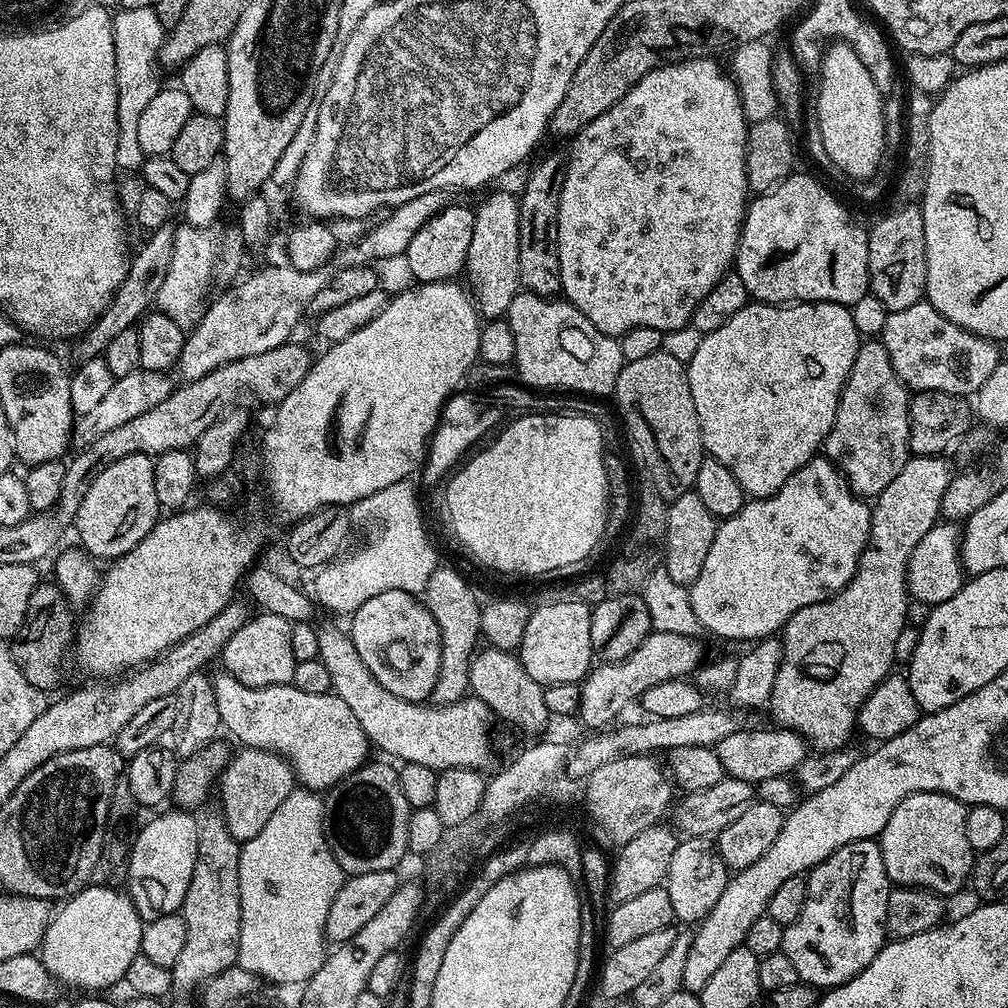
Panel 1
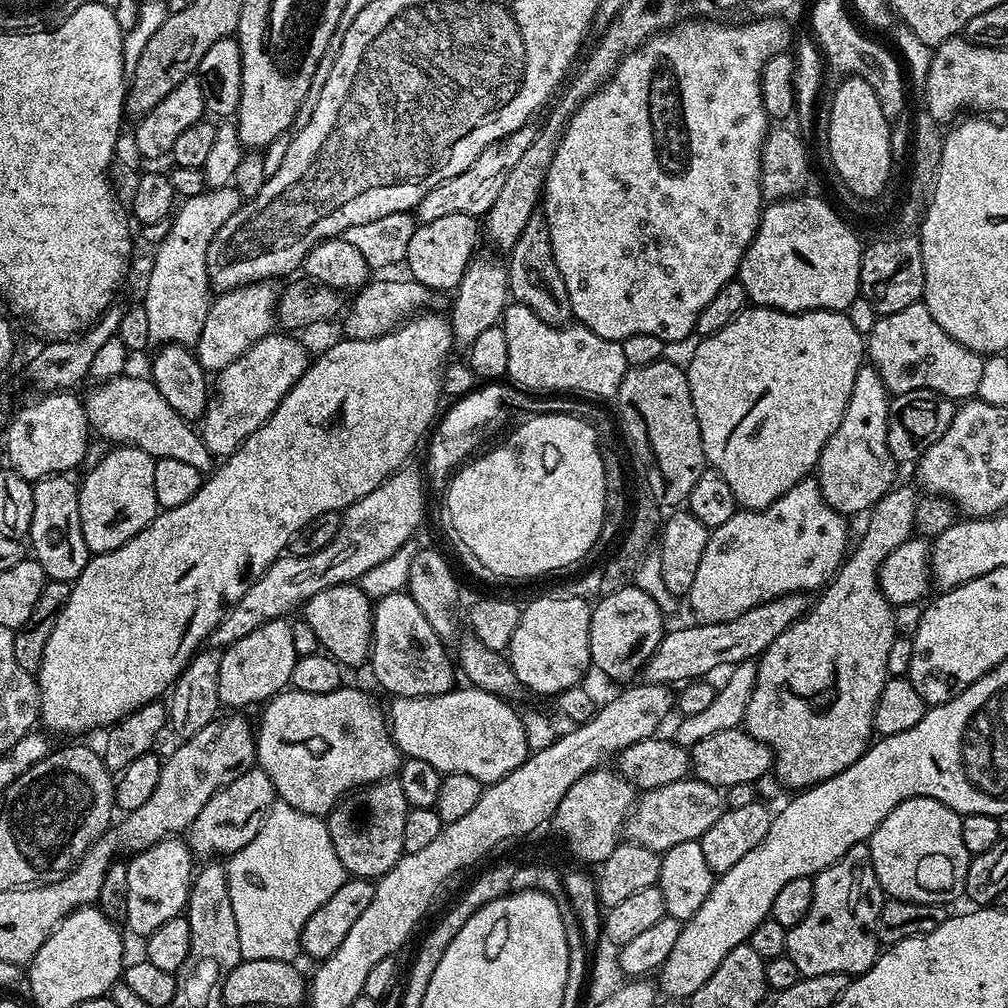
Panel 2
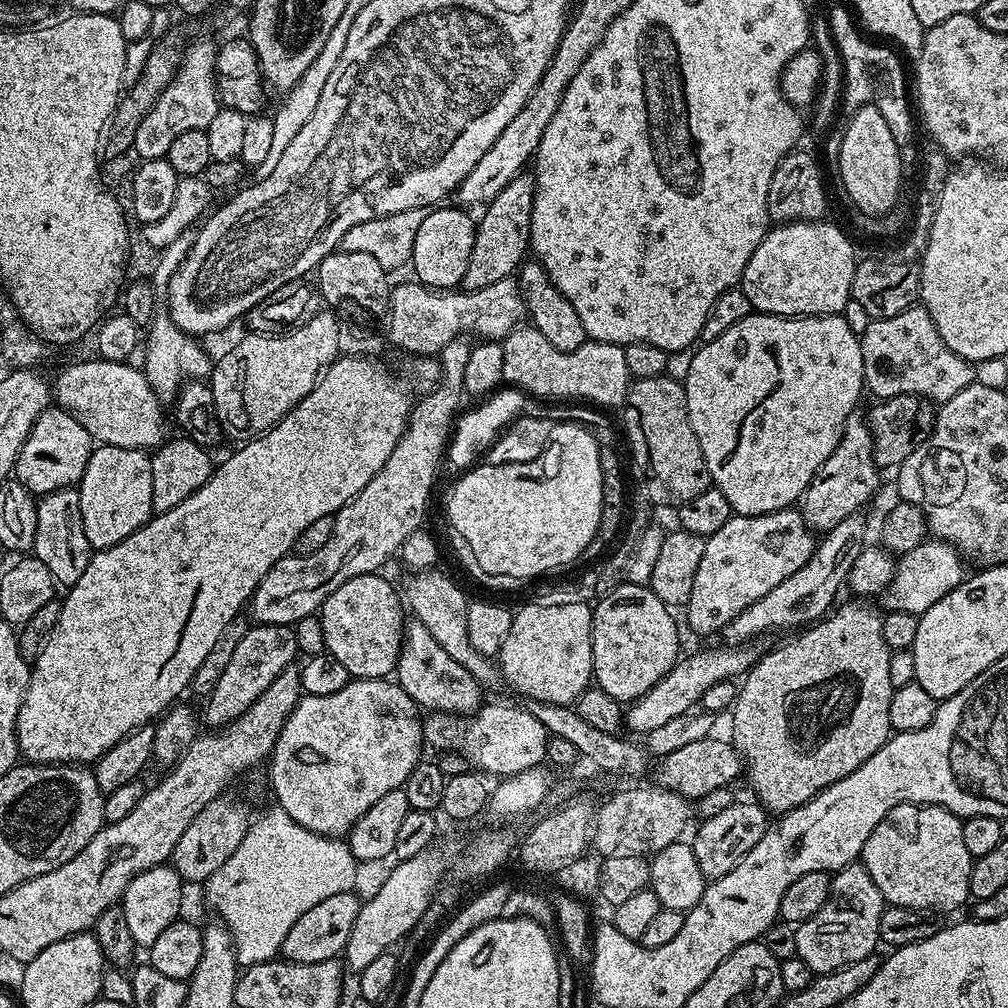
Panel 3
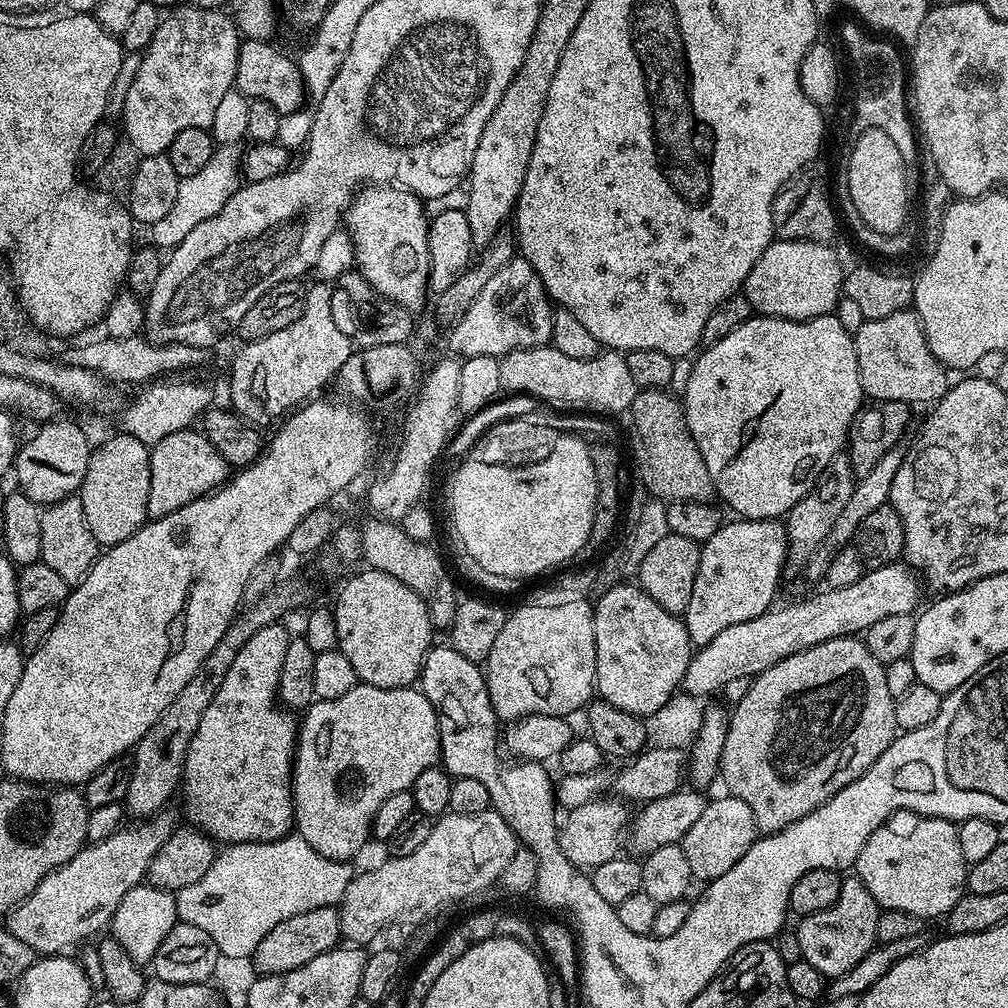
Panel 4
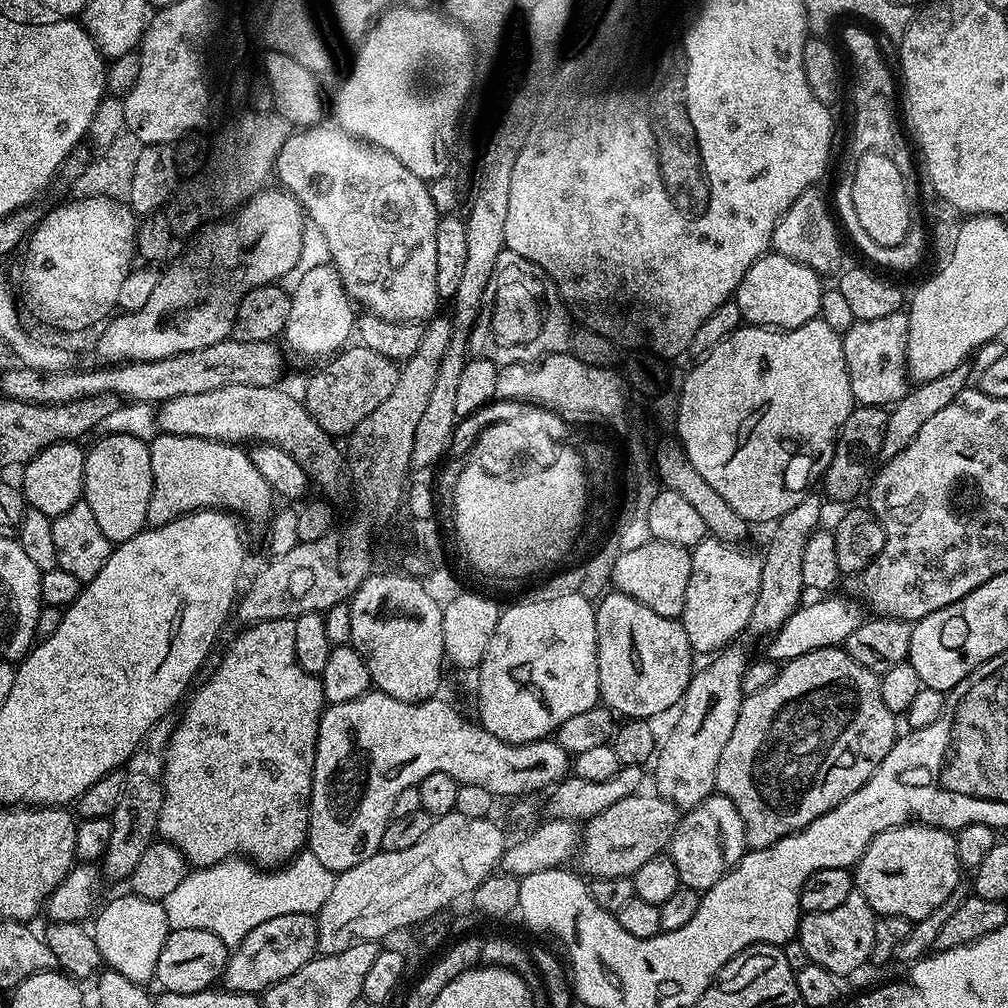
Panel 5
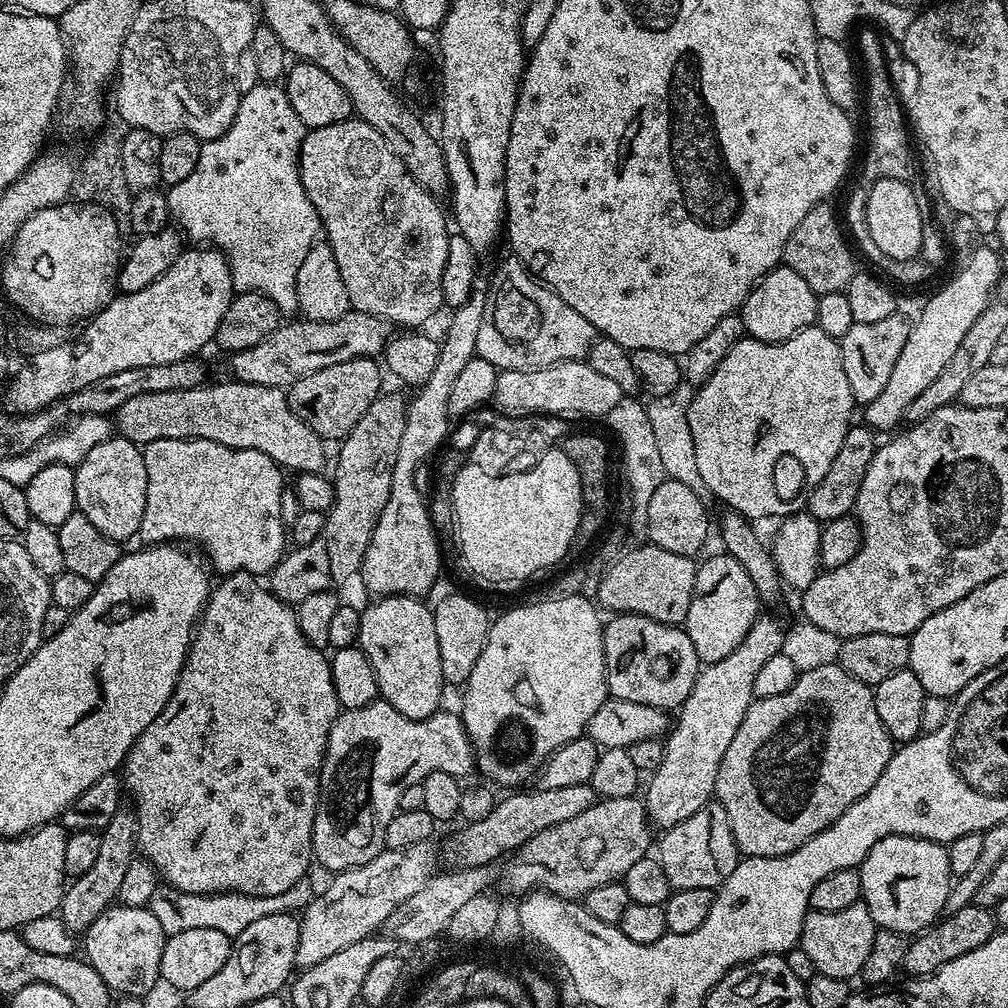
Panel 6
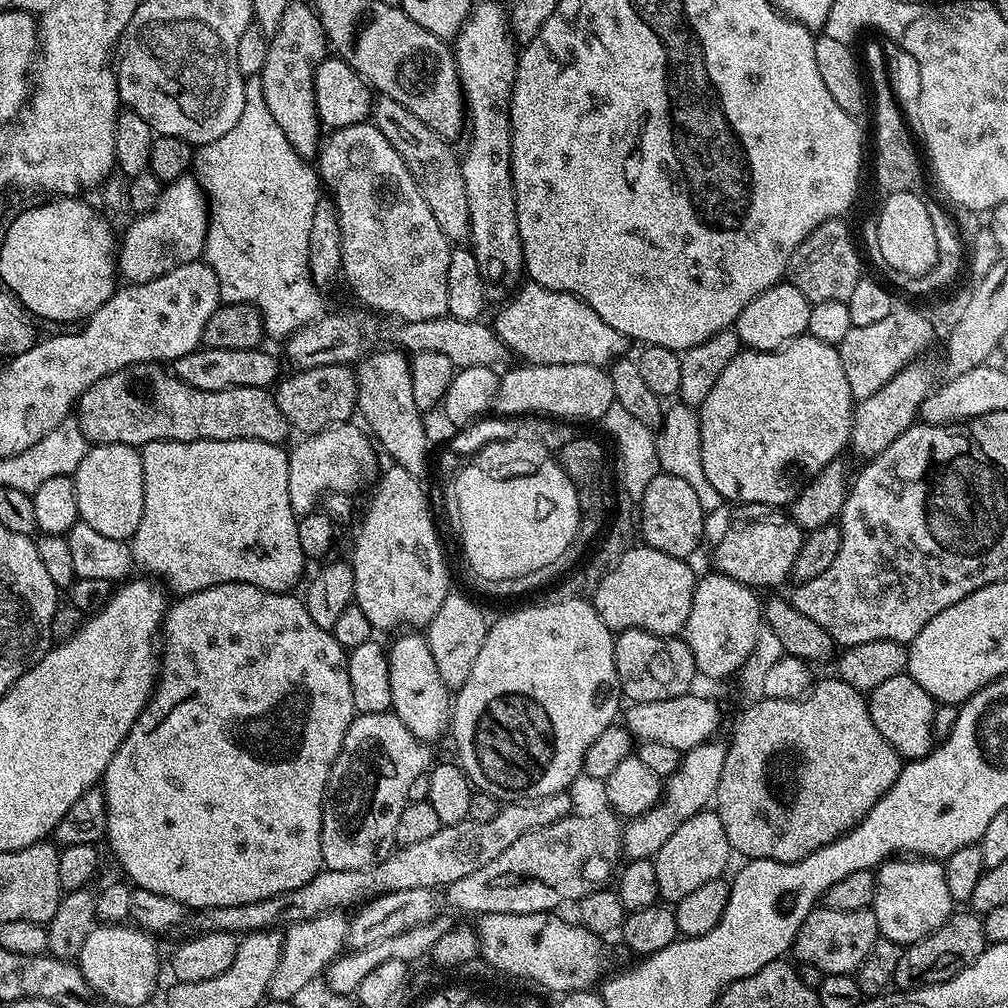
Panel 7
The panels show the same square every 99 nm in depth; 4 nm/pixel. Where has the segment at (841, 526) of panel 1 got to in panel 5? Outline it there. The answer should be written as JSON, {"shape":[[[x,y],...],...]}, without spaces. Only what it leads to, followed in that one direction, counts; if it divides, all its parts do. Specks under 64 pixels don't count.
{"shape":[[[706,538],[692,553],[692,573],[690,586],[686,586],[686,606],[679,616],[679,622],[686,630],[686,638],[690,642],[693,653],[708,652],[715,654],[721,648],[729,647],[739,632],[743,633],[750,622],[750,614],[754,614],[754,602],[758,602],[758,586],[762,578],[763,559],[752,552],[743,552],[743,547],[735,544],[723,544],[721,540]]]}

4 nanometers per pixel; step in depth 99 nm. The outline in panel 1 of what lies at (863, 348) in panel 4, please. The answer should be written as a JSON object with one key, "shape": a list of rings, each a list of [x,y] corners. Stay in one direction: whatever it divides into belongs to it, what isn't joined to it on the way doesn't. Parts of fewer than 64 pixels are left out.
{"shape":[[[922,299],[914,306],[906,306],[906,310],[889,312],[886,318],[886,326],[882,329],[878,337],[880,343],[886,346],[886,354],[890,354],[890,362],[902,378],[902,382],[913,393],[918,392],[945,392],[955,396],[970,398],[986,382],[986,378],[994,371],[994,366],[1002,362],[1002,356],[995,343],[986,338],[982,338],[973,332],[962,330],[962,326],[954,326],[950,318],[942,318],[938,310],[928,303],[927,299]]]}

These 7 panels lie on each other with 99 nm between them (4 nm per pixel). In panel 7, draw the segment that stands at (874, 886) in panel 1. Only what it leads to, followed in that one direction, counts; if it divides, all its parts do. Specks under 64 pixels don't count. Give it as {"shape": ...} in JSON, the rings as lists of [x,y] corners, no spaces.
{"shape":[[[817,906],[804,919],[798,930],[794,953],[796,952],[797,961],[800,964],[813,964],[826,974],[852,974],[862,962],[862,958],[866,958],[866,954],[870,954],[870,946],[874,946],[874,942],[879,936],[880,931],[876,925],[874,914],[867,908],[847,912],[846,910],[830,910],[823,906]]]}

